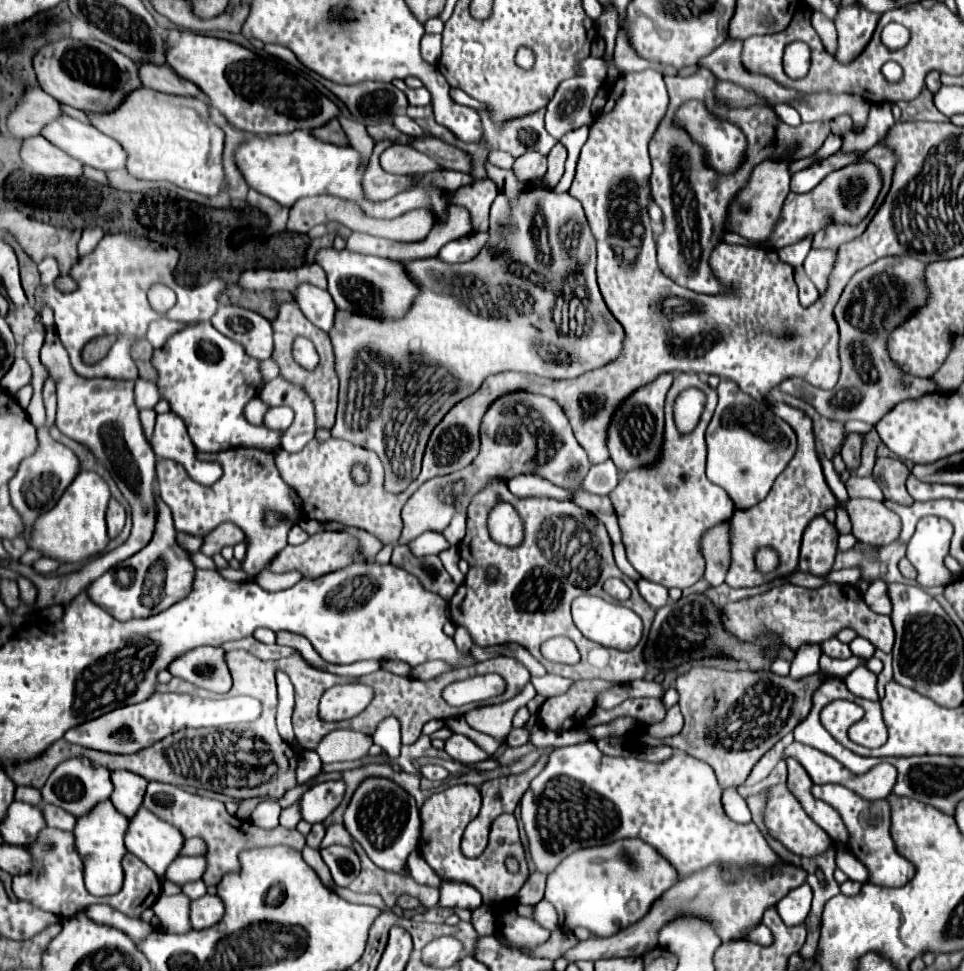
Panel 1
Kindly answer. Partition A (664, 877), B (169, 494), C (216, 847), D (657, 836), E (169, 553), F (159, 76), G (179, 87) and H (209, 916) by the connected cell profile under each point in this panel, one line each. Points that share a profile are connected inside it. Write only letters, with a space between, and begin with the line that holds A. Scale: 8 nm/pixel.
A
B
C
D
E
F G
H

